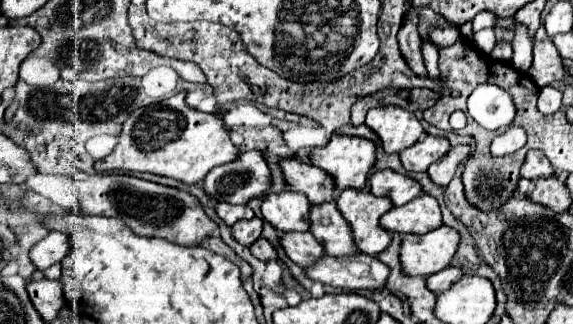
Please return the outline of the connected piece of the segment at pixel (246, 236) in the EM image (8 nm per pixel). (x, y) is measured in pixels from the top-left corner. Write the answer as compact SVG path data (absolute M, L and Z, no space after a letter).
M251 218L251 220L239 220L237 224L233 224L231 232L233 232L233 238L245 246L251 246L259 236L261 236L261 230L263 230L263 220L261 218Z

